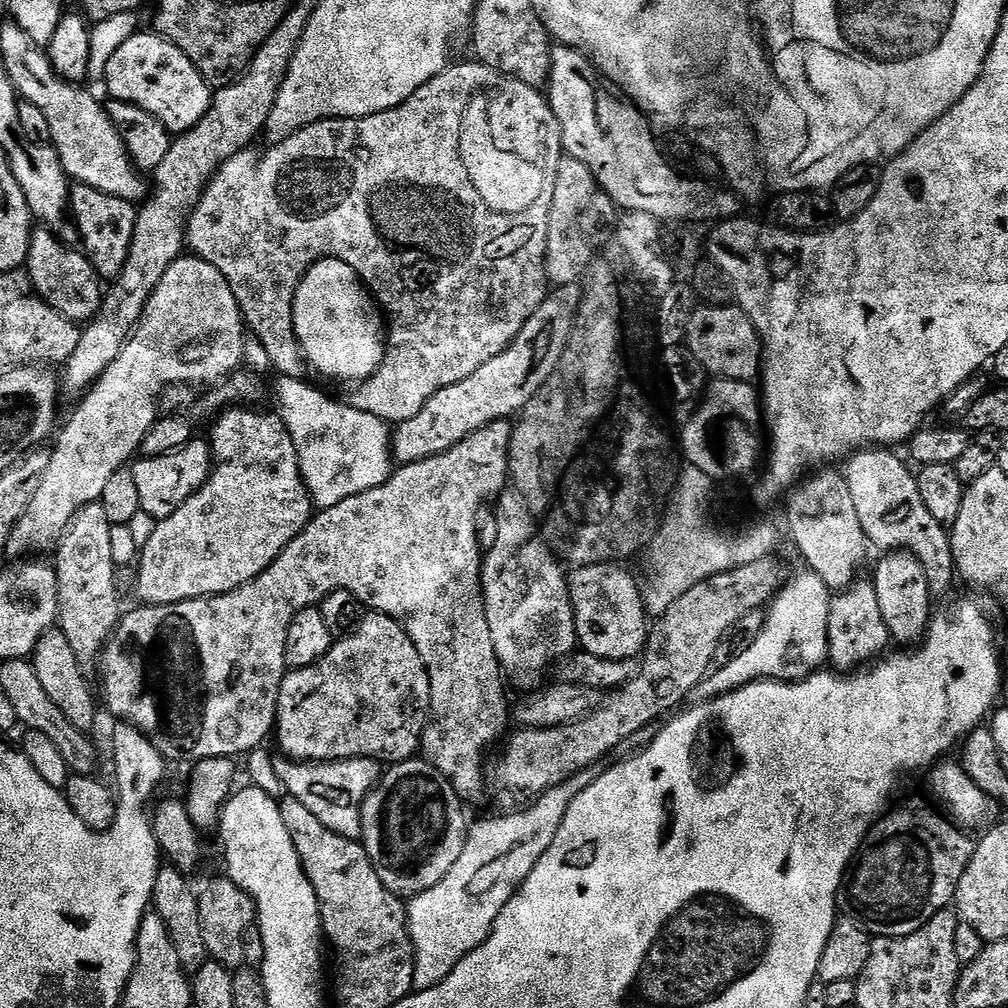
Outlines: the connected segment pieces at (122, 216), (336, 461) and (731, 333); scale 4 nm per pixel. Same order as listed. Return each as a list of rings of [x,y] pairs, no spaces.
[[[73,183],[68,193],[70,216],[76,225],[82,251],[94,266],[101,281],[108,282],[120,275],[122,266],[126,266],[126,258],[130,254],[130,242],[134,238],[137,205],[131,200],[114,198],[110,194],[102,194],[102,190],[94,190],[85,184]]]
[[[280,376],[277,381],[276,404],[280,407],[278,415],[294,442],[304,485],[308,487],[312,503],[317,509],[338,506],[338,502],[346,502],[346,498],[354,498],[354,494],[366,494],[366,490],[374,490],[388,481],[394,471],[392,432],[382,418],[374,418],[374,414],[366,414],[352,407],[351,403],[339,404],[338,401],[331,400],[326,393],[311,388],[307,379]]]
[[[697,306],[688,323],[686,347],[709,377],[722,380],[755,381],[758,376],[758,333],[739,306]]]

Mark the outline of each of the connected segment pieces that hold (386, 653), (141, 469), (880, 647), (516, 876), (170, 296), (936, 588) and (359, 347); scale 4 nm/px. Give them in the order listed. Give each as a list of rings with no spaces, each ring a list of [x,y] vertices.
[[[369,611],[363,622],[346,638],[335,641],[332,649],[314,666],[294,668],[284,673],[284,681],[278,690],[278,710],[276,711],[276,727],[274,740],[280,743],[285,757],[293,762],[327,762],[329,760],[375,760],[384,766],[401,764],[403,760],[411,760],[421,751],[424,739],[424,727],[428,725],[430,710],[430,678],[414,642],[406,634],[406,630],[394,618],[384,612]]]
[[[193,438],[184,448],[158,458],[145,456],[137,459],[131,465],[134,482],[138,485],[138,502],[141,513],[146,517],[153,516],[153,521],[159,522],[170,518],[174,510],[178,510],[208,481],[208,475],[213,470],[212,450],[207,439]]]
[[[857,578],[847,588],[837,591],[832,596],[828,619],[827,663],[835,671],[847,674],[871,665],[889,651],[888,644],[890,645],[890,637],[886,630],[886,622],[882,622],[878,594],[874,590],[871,579]]]
[[[595,767],[585,768],[578,775],[571,776],[564,784],[554,786],[537,796],[527,806],[521,807],[524,808],[521,812],[512,812],[509,816],[496,816],[493,820],[480,820],[477,824],[475,821],[469,827],[466,846],[458,862],[450,866],[450,874],[446,874],[446,878],[442,878],[438,886],[430,886],[430,890],[411,897],[406,904],[408,932],[412,935],[412,949],[416,952],[416,969],[412,979],[415,991],[421,992],[438,986],[448,977],[450,970],[454,970],[454,966],[458,966],[458,962],[466,958],[466,954],[470,954],[492,933],[494,922],[498,914],[502,914],[506,902],[510,902],[510,898],[520,889],[520,884],[530,874],[530,870],[534,870],[538,858],[542,858],[550,842],[554,842],[554,834],[558,834],[558,826],[570,802],[574,802],[577,794],[586,790],[586,786],[590,786],[590,782],[594,782],[597,775]]]
[[[192,254],[181,255],[175,260],[166,274],[162,274],[162,282],[158,282],[154,294],[146,302],[146,310],[122,354],[118,354],[100,379],[83,393],[81,400],[84,401],[73,410],[64,429],[63,424],[59,429],[60,437],[58,432],[42,486],[38,486],[34,498],[30,498],[30,506],[26,506],[26,514],[22,514],[18,526],[14,526],[14,534],[10,534],[8,556],[28,558],[31,552],[51,553],[66,534],[78,510],[100,501],[107,480],[139,453],[142,438],[146,438],[150,426],[154,426],[161,415],[160,399],[164,391],[180,387],[208,390],[223,385],[243,365],[240,363],[244,360],[244,332],[246,336],[244,315],[240,313],[234,290],[230,290],[230,282],[226,282],[218,269]]]
[[[873,446],[862,448],[847,457],[842,475],[846,486],[850,486],[850,498],[854,498],[854,514],[858,514],[864,537],[873,549],[881,548],[879,551],[884,554],[898,551],[910,553],[922,566],[933,593],[940,594],[954,581],[949,529],[937,522],[930,510],[926,510],[922,494],[918,494],[913,469],[892,452],[895,451],[884,446]]]
[[[320,260],[302,278],[292,303],[292,328],[307,367],[328,380],[355,385],[370,379],[384,361],[386,324],[381,309],[360,275],[341,260]]]

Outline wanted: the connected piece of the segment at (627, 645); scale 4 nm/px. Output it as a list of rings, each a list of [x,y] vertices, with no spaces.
[[[619,563],[591,564],[585,568],[577,567],[576,572],[567,577],[568,593],[572,599],[572,609],[576,615],[576,639],[579,647],[590,654],[598,654],[598,658],[611,660],[632,660],[644,651],[644,643],[648,640],[650,617],[644,611],[644,598],[641,585]]]

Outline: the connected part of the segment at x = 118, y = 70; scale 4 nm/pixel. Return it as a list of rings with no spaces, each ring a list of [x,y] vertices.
[[[138,30],[114,53],[114,58],[106,62],[103,87],[108,87],[108,96],[114,100],[130,102],[146,114],[158,118],[169,133],[188,132],[210,110],[213,89],[202,78],[200,71],[165,36],[157,36],[155,31]]]

